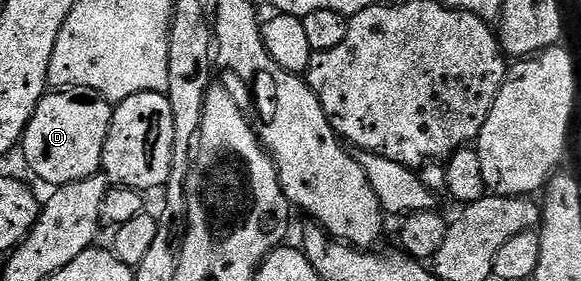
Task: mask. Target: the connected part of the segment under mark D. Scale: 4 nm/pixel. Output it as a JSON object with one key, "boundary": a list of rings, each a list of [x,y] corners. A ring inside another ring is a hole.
{"boundary":[[[87,88],[54,90],[43,96],[20,141],[26,164],[49,186],[80,182],[102,172],[104,142],[114,117],[111,101]]]}

